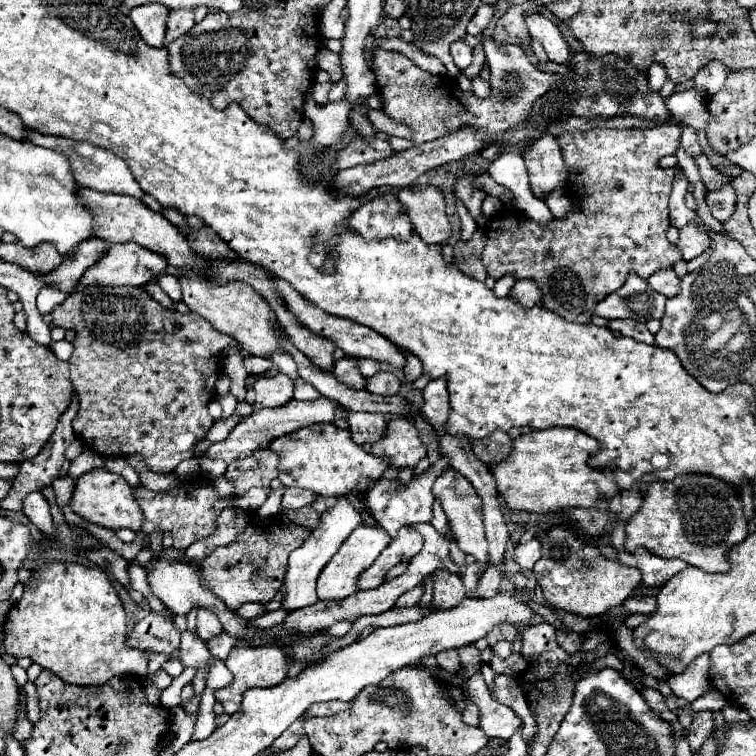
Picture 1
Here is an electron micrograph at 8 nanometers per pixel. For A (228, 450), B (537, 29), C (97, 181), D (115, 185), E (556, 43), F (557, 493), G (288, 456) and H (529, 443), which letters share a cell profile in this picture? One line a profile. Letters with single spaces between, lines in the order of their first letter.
A
B E
C D
F H
G

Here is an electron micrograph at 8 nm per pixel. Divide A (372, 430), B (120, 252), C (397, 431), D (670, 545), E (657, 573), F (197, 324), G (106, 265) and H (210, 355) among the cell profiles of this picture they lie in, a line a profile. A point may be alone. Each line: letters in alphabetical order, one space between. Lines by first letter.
A
B G
C
D
E
F H

